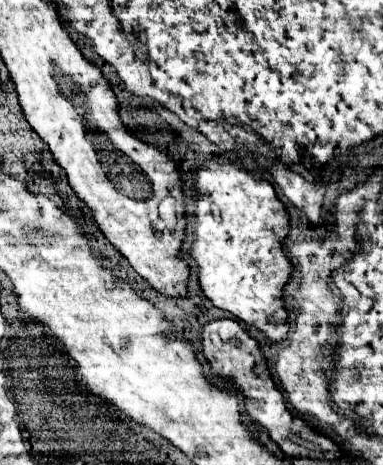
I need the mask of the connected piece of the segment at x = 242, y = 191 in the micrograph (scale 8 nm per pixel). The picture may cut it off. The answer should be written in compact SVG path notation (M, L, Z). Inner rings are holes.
M208 161L194 175L200 195L196 207L196 241L190 253L198 263L198 279L204 295L216 307L260 329L270 341L284 341L288 313L282 291L292 277L292 263L282 251L282 243L290 233L286 207L274 195L268 181L256 179L240 163Z

